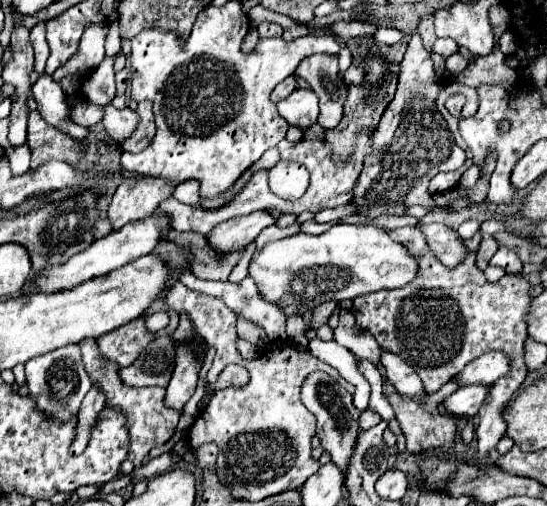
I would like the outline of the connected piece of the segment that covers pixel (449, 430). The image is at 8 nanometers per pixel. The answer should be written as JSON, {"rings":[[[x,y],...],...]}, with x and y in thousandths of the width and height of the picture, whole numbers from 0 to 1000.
{"rings":[[[704,749],[700,753],[700,781],[707,785],[707,792],[715,796],[726,832],[733,836],[733,848],[744,864],[744,891],[748,895],[770,895],[773,887],[824,887],[828,868],[832,868],[832,828],[810,824],[799,808],[799,800],[810,792],[810,785],[817,785],[821,777],[828,777],[839,761],[832,757],[832,749],[824,749],[821,757],[814,757],[799,777],[777,781],[773,789],[759,789],[759,785],[733,785],[726,777],[726,769]]]}

